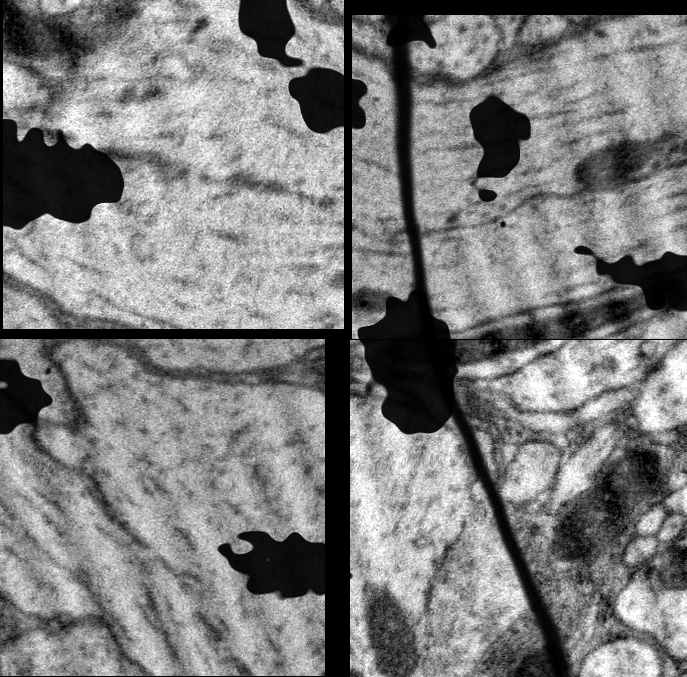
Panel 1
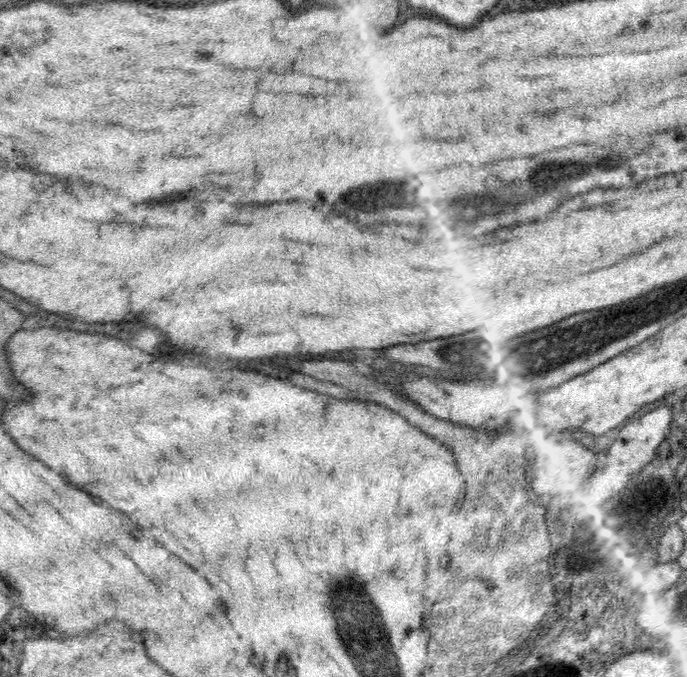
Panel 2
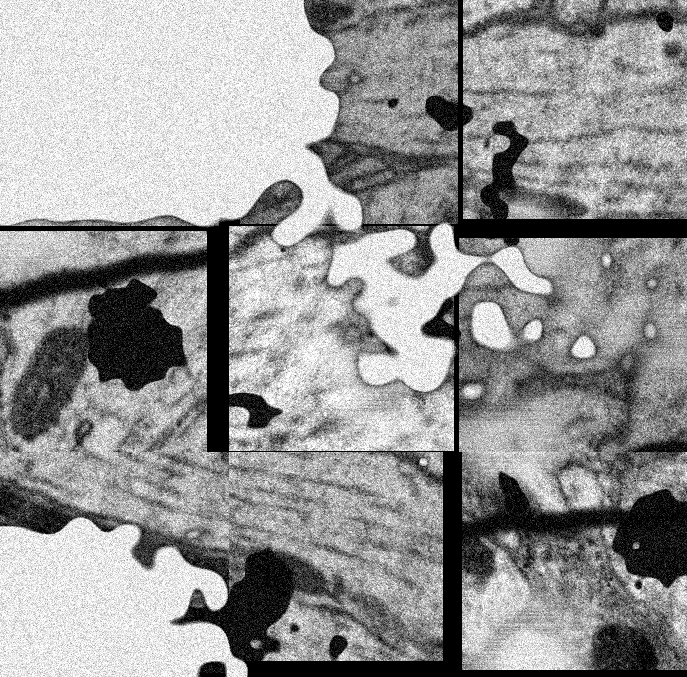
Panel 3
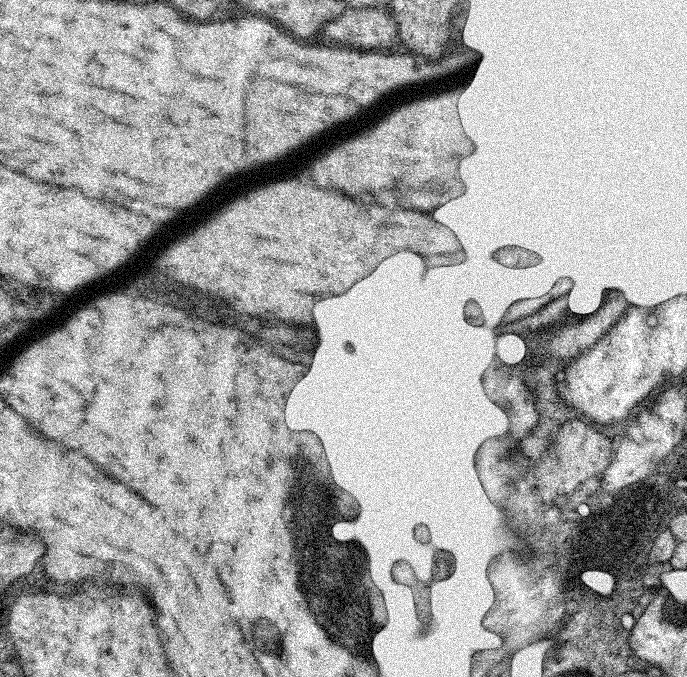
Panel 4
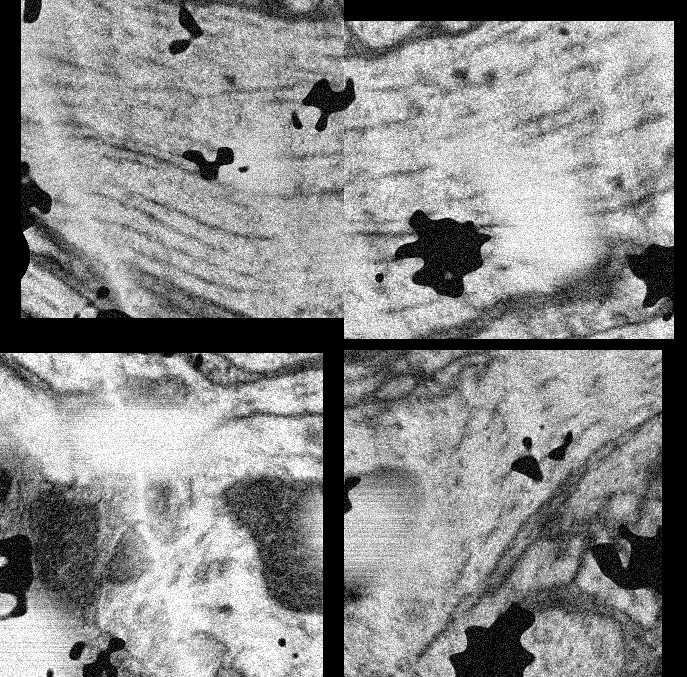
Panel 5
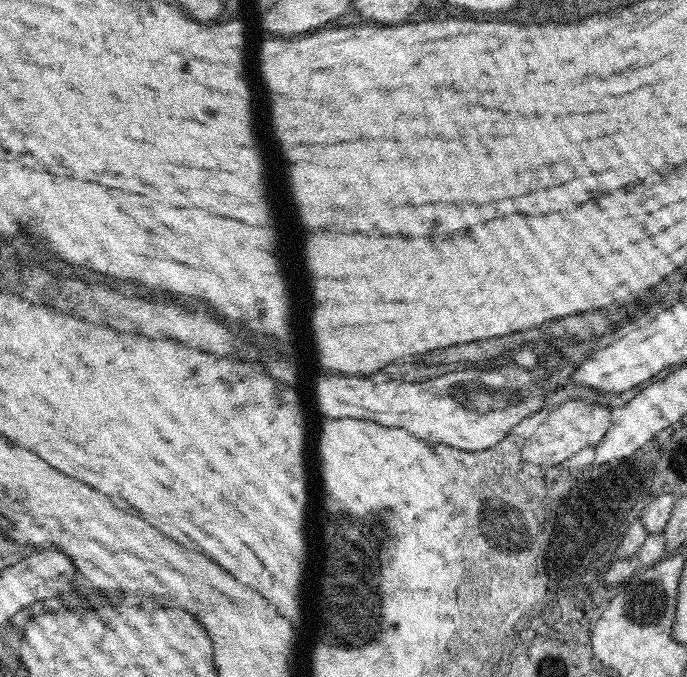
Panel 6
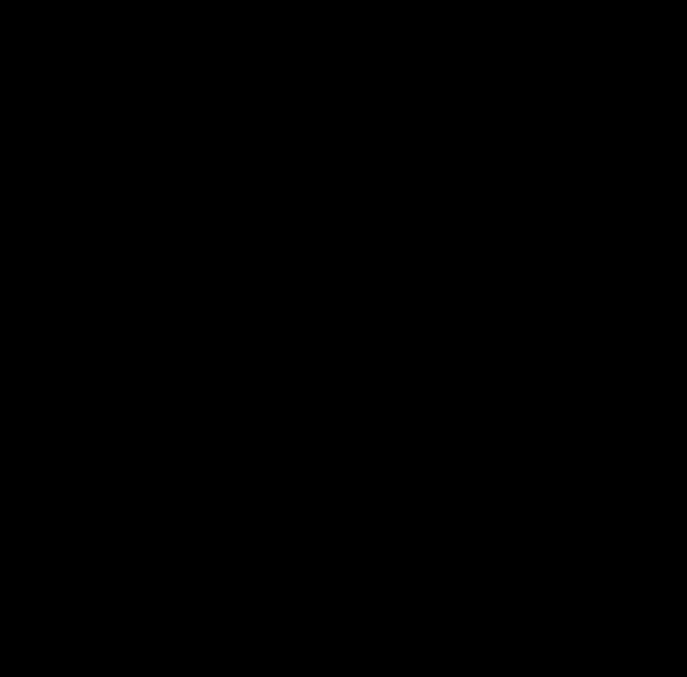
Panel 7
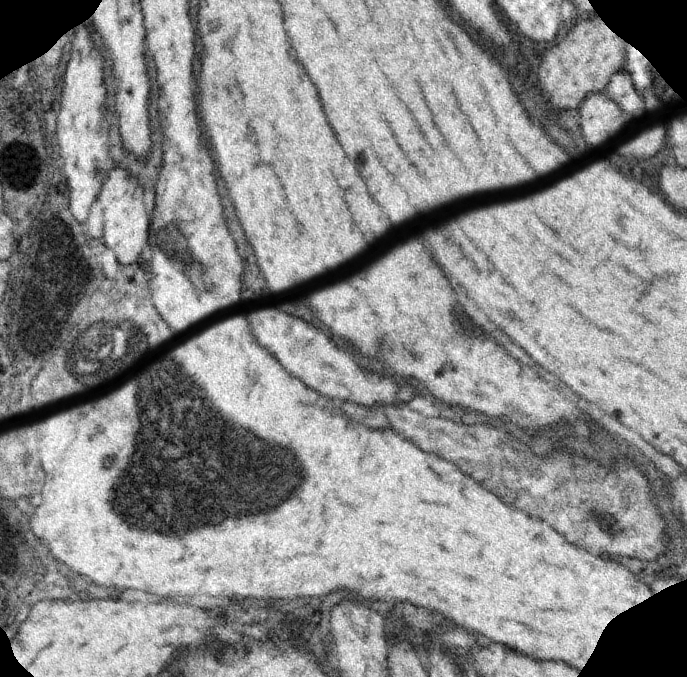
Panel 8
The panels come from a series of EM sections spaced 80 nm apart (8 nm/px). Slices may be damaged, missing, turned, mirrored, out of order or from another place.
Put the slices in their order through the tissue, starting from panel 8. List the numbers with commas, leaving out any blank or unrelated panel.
8, 5, 6, 4, 2, 3, 1

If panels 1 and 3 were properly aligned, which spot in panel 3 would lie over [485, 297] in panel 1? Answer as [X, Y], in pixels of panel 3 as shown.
[165, 511]

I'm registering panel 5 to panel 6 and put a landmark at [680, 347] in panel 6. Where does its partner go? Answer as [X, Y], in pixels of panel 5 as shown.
[47, 312]

